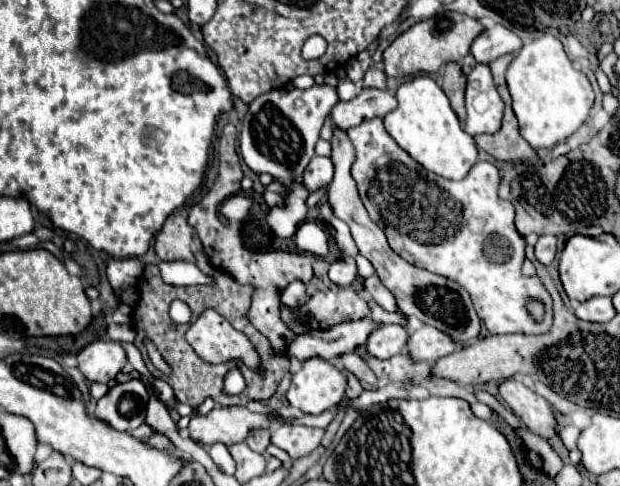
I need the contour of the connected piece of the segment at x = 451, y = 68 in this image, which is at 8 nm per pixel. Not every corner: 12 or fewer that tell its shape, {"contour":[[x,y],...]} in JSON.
{"contour":[[447,64],[443,86],[453,112],[465,120],[465,82],[461,64]]}

